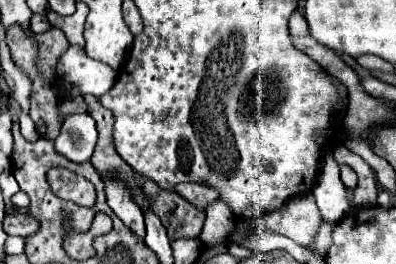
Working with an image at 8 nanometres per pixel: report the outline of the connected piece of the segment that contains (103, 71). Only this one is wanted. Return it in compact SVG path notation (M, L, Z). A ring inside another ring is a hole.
M69 46L69 50L61 54L57 74L77 84L83 94L99 96L109 92L117 80L117 72L109 64L89 58L85 50L77 46Z

